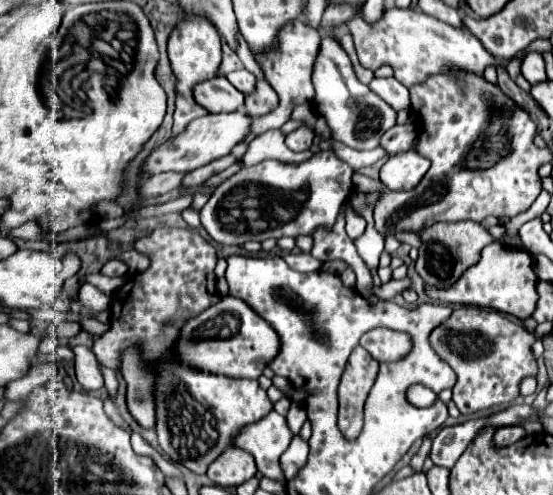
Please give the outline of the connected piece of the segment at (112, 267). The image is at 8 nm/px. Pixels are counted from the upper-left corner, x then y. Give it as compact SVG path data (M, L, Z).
M108 261L102 269L100 269L102 275L108 275L108 277L114 277L114 275L126 275L128 273L128 267L122 263L122 261Z

